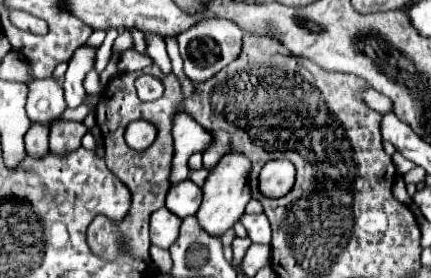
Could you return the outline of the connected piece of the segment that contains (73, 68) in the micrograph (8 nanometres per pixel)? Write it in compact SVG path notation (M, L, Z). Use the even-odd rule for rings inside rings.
M82 45L76 49L74 57L68 61L68 71L64 75L64 81L62 81L62 87L64 87L64 95L66 95L66 103L70 109L78 107L84 97L86 97L86 91L82 87L82 81L86 77L86 73L90 69L94 69L94 63L96 63L96 49L98 47L90 47L90 45Z

